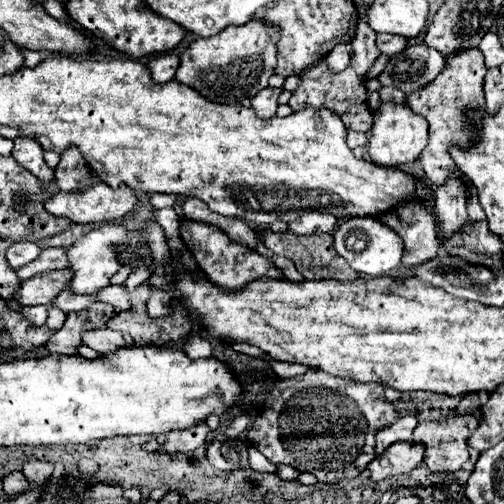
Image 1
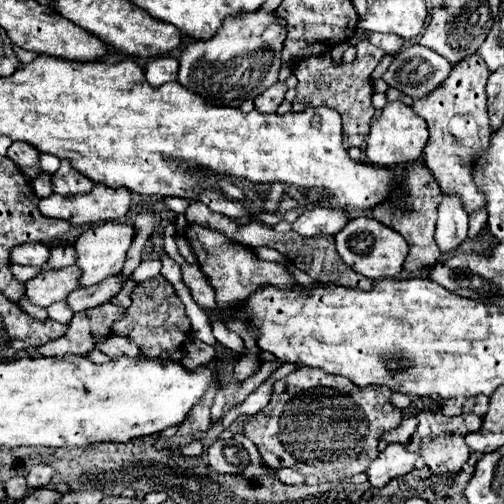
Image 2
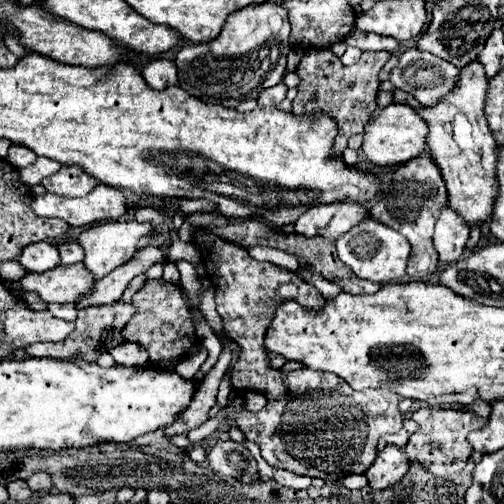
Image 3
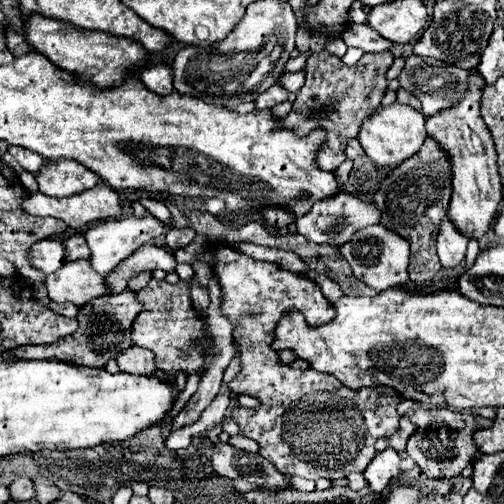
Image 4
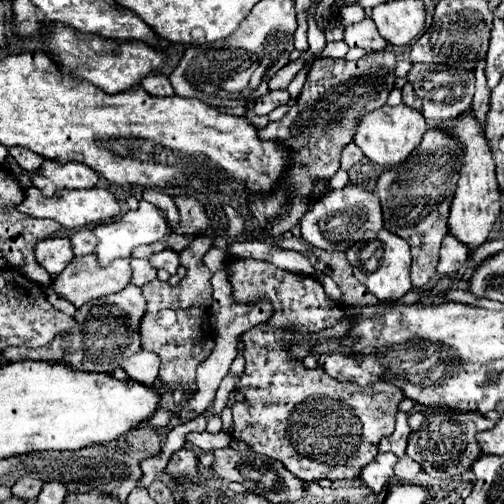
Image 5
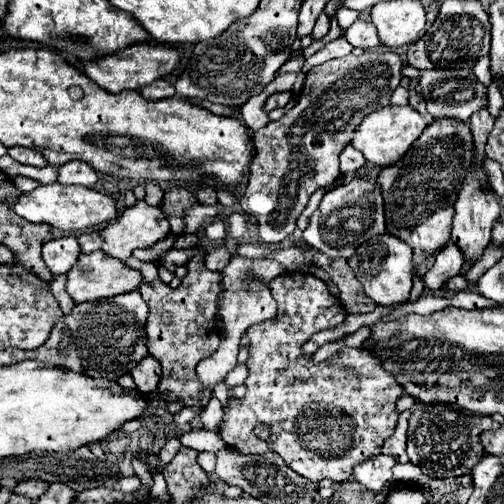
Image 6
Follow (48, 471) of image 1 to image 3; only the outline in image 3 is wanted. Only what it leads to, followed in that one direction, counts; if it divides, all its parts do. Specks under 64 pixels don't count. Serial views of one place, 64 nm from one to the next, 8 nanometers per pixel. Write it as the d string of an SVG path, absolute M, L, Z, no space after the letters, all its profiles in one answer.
M36 472L26 482L28 482L28 488L34 490L34 492L40 492L40 490L50 492L52 490L52 480L50 480L50 476L46 472Z

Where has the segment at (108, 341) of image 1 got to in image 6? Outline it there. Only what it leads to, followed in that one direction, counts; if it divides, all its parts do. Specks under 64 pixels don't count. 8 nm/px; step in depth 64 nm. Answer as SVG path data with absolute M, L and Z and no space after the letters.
M146 356L146 360L142 360L134 370L132 370L132 378L138 386L138 390L142 394L150 394L158 388L158 382L160 382L160 376L162 376L162 370L160 370L160 364L156 362L156 358L152 356Z

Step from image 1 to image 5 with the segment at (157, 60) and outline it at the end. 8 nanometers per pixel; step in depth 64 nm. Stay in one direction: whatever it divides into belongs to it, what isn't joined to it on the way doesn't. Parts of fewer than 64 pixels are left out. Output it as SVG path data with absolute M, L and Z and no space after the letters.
M164 74L146 76L140 86L142 86L150 96L172 96L172 94L174 94L174 88L172 88L170 80L168 80Z

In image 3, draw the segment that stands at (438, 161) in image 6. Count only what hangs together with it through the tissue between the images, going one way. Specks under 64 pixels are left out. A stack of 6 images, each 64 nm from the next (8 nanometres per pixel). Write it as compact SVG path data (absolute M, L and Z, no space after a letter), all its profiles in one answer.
M424 150L416 158L398 166L390 180L390 186L382 188L378 198L380 200L370 210L372 218L408 238L412 252L408 258L406 272L412 280L426 280L430 274L438 270L438 252L432 244L432 236L440 210L444 208L444 204L448 204L448 190L440 174L440 168L432 160L432 154Z

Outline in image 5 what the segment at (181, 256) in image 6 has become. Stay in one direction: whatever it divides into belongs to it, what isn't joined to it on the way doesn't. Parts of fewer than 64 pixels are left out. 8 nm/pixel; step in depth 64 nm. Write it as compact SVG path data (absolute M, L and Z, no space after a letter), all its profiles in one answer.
M164 250L160 254L154 254L150 260L154 268L164 268L170 274L176 274L176 268L180 266L180 254L174 250Z

